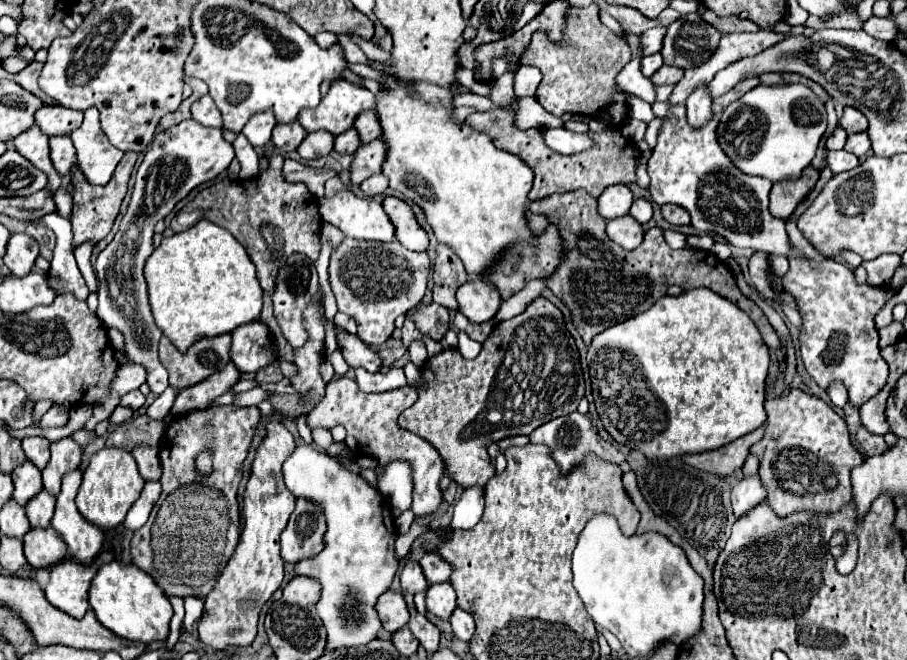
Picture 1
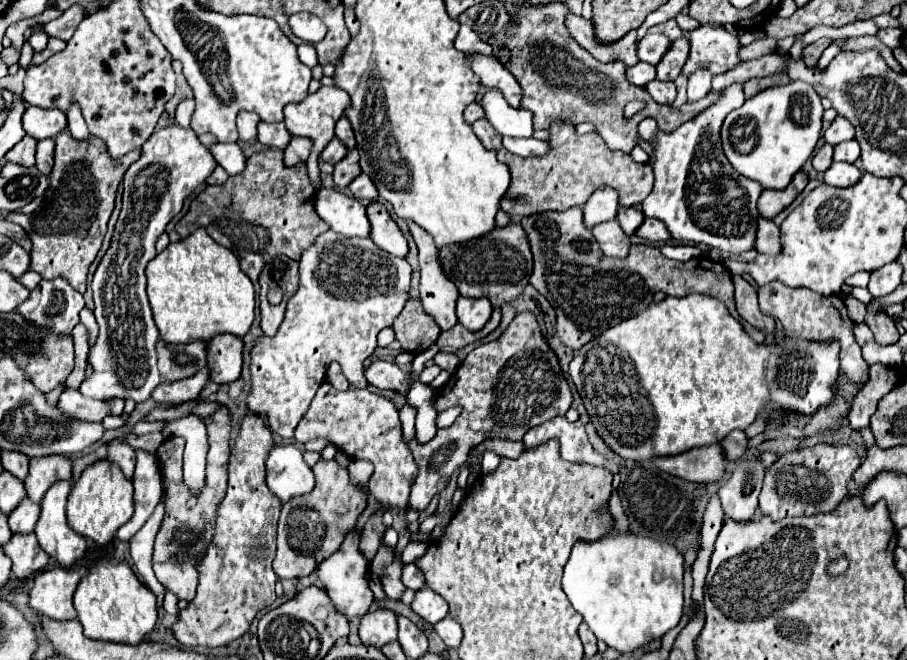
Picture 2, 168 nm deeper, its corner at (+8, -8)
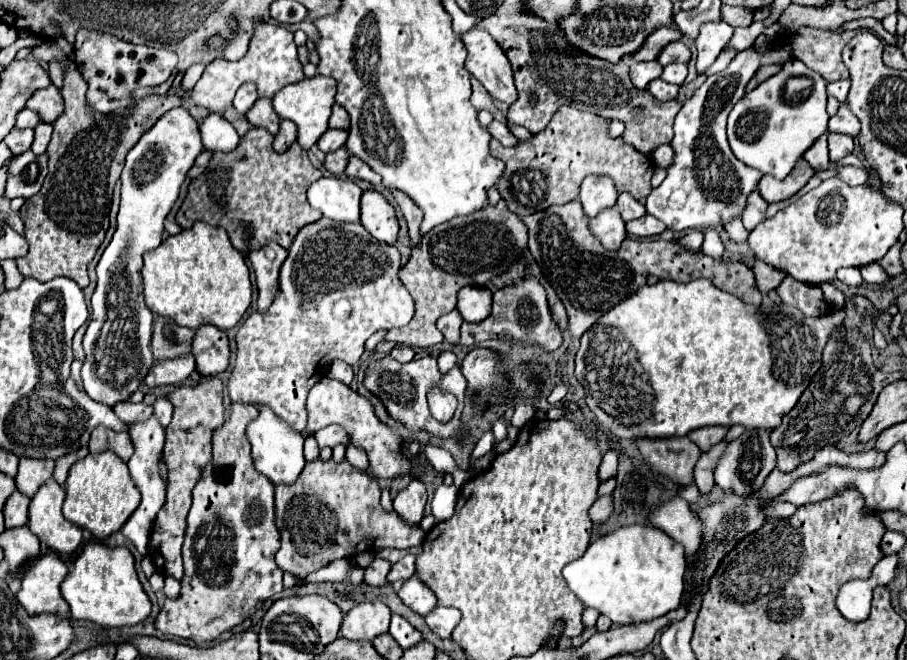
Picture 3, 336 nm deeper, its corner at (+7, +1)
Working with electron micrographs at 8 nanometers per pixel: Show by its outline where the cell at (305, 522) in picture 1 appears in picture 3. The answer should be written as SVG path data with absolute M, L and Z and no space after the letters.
M348 460L308 462L294 484L278 484L276 526L282 538L276 564L280 570L300 578L328 566L332 560L350 558L366 550L420 546L426 534L420 524L408 524L396 512L384 512L378 482L368 472L354 468Z

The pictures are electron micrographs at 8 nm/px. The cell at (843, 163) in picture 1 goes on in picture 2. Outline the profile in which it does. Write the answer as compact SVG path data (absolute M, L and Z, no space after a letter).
M833 163L825 171L825 183L831 187L851 187L861 179L861 171L853 163Z

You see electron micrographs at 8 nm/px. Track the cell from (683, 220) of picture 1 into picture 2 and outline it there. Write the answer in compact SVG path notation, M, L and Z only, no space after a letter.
M645 219L635 233L649 241L669 241L671 239L667 227L661 225L661 221L657 221L657 219Z

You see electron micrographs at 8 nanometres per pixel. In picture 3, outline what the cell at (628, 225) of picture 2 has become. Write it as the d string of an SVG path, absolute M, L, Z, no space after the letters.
M622 192L618 196L618 202L616 202L616 210L622 214L624 222L630 222L630 220L636 220L636 218L642 218L646 214L646 208L642 202L634 200L628 192Z

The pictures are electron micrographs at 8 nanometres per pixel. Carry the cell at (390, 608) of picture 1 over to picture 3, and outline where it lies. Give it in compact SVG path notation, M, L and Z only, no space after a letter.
M380 600L360 602L344 616L342 636L350 640L374 640L378 634L388 632L390 614L390 608Z

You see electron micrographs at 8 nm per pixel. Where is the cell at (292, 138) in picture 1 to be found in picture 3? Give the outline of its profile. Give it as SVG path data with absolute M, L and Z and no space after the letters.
M258 100L252 110L246 114L248 122L256 128L266 128L270 134L276 134L280 130L280 118L278 114L274 112L274 106L272 106L272 100Z

